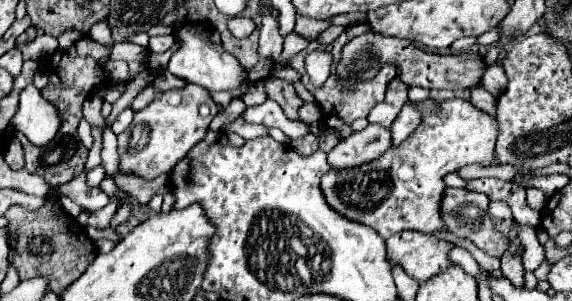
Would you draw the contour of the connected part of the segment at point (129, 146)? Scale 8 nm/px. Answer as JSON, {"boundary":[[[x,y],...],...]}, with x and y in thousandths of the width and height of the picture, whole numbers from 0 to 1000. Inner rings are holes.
{"boundary":[[[329,276],[322,296],[297,296],[280,309],[255,362],[234,375],[227,422],[206,449],[206,575],[231,575],[259,601],[280,581],[294,581],[304,548],[318,535],[346,468],[357,462],[378,375],[378,342],[350,282]]]}

